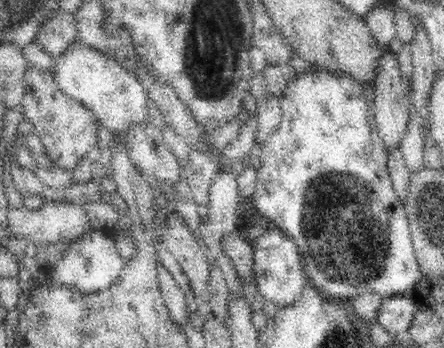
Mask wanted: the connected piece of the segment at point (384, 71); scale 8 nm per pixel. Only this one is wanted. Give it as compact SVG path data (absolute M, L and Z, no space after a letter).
M386 47L386 56L379 62L379 76L374 88L374 118L379 130L379 137L387 146L387 151L394 152L401 146L401 140L407 131L408 106L407 90L396 54Z

